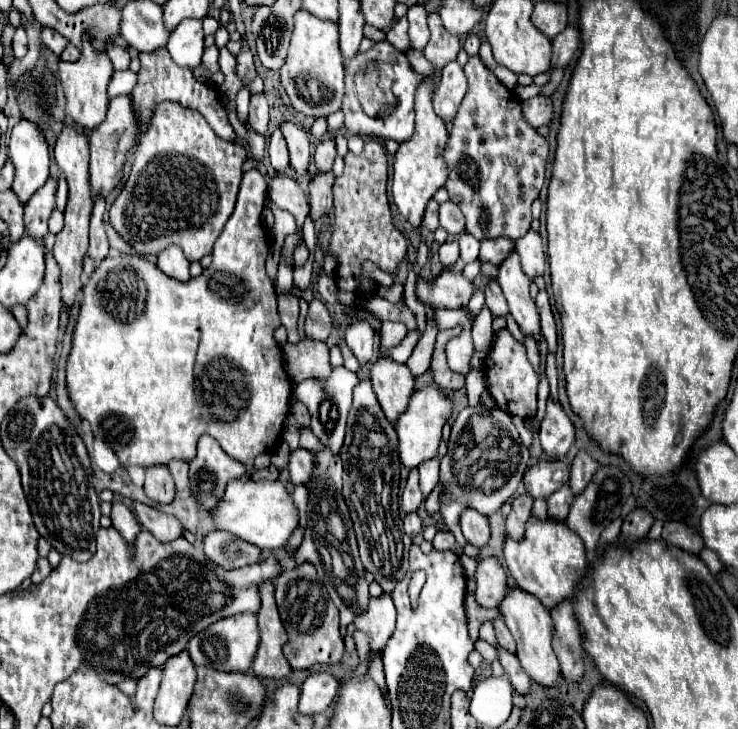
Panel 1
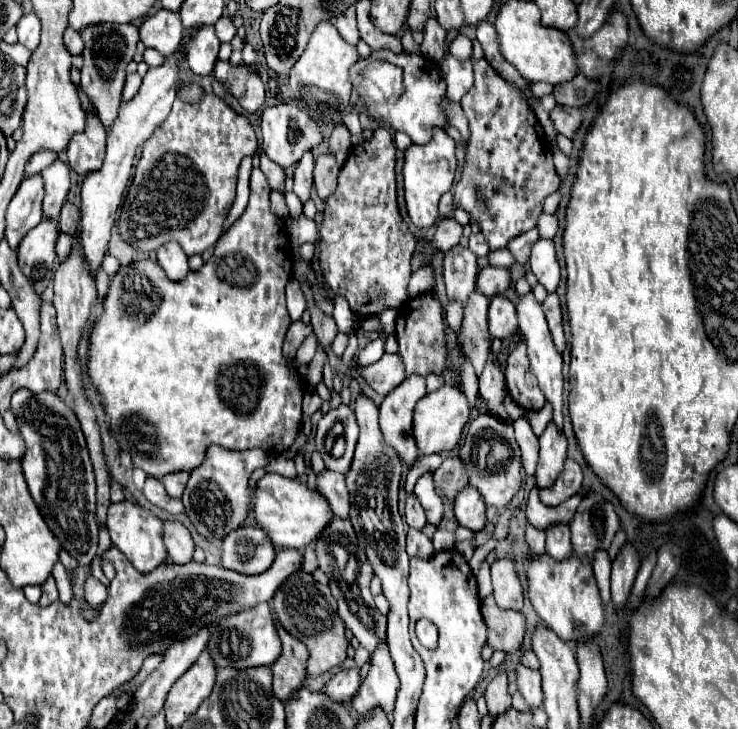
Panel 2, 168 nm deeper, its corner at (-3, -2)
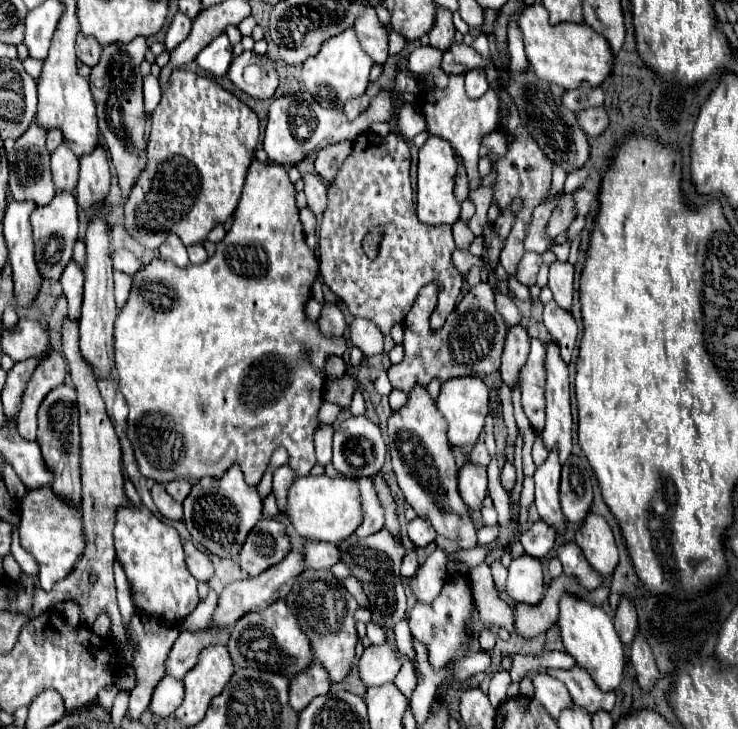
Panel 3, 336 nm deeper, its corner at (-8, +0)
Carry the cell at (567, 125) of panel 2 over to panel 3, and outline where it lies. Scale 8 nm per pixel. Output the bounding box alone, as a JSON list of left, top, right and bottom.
[576,107,608,141]

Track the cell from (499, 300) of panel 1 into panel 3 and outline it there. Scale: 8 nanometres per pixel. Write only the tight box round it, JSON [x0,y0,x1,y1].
[502,325,528,387]

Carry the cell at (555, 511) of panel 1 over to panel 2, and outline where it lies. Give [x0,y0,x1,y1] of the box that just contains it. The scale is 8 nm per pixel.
[547,525,571,561]

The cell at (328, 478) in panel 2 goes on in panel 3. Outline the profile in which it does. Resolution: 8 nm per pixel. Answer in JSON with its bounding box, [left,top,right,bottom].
[356,477,384,537]

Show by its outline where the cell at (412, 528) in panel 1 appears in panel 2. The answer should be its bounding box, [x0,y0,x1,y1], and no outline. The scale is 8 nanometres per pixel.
[407,529,435,559]

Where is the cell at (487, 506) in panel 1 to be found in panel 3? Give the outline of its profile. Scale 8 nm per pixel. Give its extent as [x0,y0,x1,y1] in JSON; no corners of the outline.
[500,457,516,491]

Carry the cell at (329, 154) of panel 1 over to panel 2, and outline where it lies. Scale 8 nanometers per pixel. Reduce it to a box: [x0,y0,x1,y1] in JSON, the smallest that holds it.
[329,123,351,153]

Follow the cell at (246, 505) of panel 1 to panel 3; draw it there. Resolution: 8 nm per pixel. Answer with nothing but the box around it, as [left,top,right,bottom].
[286,475,362,543]

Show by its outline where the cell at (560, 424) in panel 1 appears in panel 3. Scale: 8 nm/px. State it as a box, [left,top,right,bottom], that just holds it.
[534,451,566,535]

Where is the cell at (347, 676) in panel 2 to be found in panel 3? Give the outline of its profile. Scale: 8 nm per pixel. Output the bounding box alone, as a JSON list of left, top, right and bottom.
[358,643,400,687]

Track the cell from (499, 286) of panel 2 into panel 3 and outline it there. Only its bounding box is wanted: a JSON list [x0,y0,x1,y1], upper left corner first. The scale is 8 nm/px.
[516,253,540,287]

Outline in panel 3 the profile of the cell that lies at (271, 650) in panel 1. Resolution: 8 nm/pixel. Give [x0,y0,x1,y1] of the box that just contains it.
[290,661,330,711]

